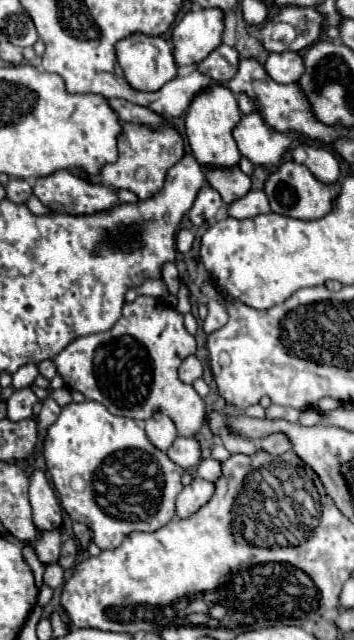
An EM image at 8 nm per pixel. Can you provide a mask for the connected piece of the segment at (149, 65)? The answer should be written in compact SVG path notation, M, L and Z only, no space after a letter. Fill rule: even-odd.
M131 34L115 44L117 62L125 72L127 82L137 90L157 90L165 82L177 76L177 66L173 60L171 44L165 42L161 36L147 36L147 34Z

